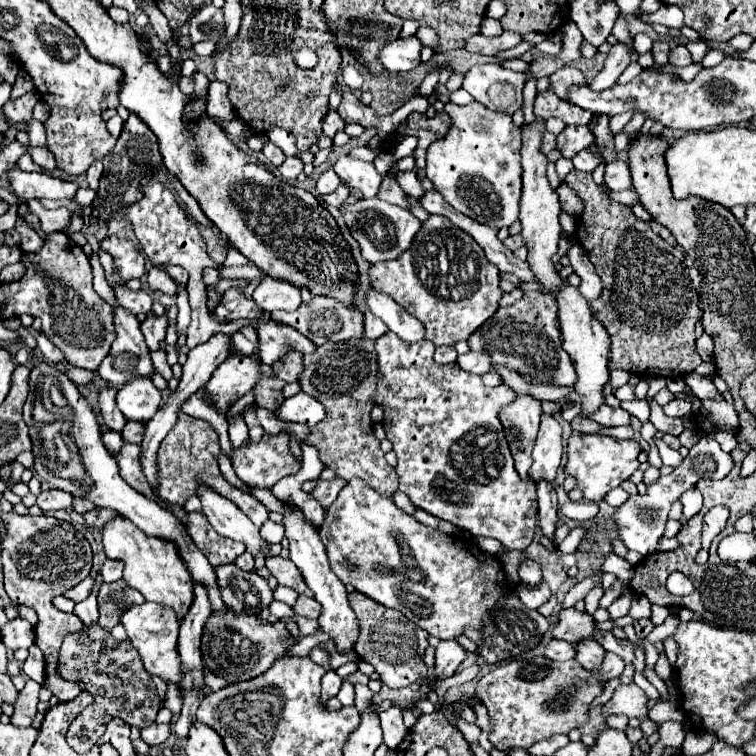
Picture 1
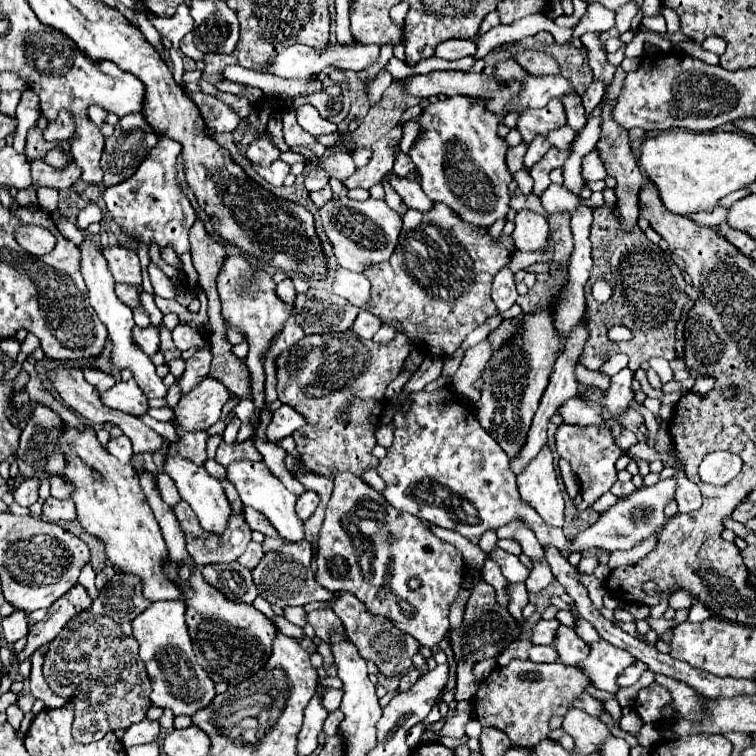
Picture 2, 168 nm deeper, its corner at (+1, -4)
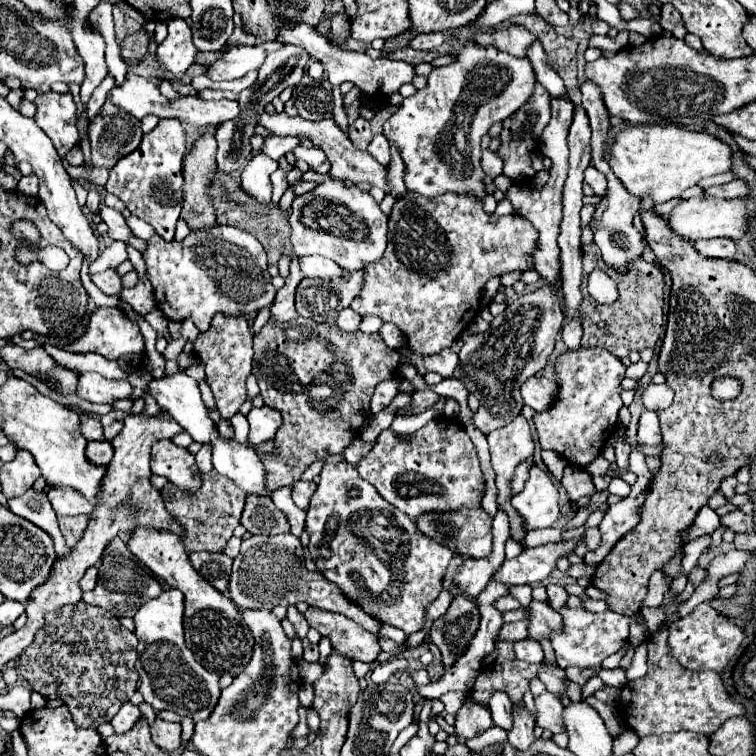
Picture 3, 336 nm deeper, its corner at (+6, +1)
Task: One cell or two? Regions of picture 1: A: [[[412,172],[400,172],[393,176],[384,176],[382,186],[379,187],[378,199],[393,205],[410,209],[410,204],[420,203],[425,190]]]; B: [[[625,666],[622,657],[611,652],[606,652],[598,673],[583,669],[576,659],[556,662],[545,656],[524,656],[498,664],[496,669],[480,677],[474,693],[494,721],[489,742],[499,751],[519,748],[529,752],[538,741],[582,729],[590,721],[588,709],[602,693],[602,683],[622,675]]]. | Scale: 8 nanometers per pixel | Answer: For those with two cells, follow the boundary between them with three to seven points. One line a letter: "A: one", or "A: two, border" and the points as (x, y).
A: two, border (396, 177), (399, 186), (412, 201)
B: one

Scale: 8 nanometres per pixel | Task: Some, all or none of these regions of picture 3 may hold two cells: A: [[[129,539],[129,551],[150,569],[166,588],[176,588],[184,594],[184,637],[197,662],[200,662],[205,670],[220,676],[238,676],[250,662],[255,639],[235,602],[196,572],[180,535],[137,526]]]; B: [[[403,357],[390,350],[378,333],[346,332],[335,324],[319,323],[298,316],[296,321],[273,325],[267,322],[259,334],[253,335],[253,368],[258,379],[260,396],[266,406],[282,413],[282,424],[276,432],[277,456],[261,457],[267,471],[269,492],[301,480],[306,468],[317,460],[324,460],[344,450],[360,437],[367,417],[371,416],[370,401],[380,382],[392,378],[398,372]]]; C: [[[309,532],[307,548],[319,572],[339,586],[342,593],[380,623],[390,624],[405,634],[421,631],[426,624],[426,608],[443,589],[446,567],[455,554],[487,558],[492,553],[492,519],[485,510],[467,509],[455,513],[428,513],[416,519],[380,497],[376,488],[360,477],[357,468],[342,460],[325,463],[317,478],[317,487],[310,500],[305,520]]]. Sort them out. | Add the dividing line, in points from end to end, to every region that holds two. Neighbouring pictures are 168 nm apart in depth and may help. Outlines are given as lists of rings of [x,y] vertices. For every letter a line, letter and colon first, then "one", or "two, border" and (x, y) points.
A: one
B: one
C: two, border (415, 519), (417, 526), (424, 533), (447, 545), (454, 555)

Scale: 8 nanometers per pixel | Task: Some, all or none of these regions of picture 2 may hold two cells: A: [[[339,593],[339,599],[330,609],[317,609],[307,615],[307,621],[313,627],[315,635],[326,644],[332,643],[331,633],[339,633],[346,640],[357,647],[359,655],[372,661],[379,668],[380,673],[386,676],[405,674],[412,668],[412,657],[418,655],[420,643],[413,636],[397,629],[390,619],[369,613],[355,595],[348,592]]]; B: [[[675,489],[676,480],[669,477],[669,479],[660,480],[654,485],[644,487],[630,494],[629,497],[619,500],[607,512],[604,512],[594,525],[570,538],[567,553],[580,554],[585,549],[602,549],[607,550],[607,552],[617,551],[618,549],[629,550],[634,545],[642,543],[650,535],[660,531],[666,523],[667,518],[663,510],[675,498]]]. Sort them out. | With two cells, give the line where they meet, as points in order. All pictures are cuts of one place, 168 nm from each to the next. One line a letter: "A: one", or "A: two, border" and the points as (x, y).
A: two, border (332, 607), (332, 610), (341, 621), (344, 634), (348, 639)
B: one

